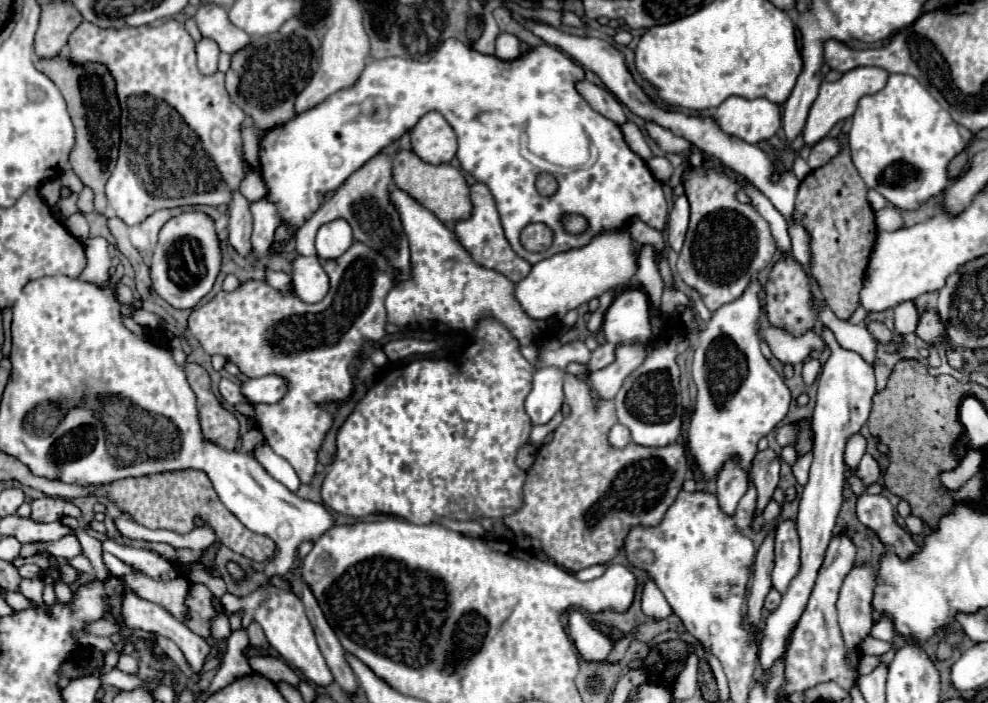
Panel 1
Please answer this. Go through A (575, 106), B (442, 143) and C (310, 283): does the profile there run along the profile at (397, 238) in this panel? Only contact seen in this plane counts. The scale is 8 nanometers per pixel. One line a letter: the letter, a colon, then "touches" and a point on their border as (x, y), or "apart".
A: touches (336, 189)
B: apart
C: touches (305, 255)

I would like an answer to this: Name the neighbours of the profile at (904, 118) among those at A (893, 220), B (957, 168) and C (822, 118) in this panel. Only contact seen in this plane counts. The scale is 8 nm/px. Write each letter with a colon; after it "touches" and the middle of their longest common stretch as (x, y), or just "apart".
A: touches (894, 207)
B: touches (950, 161)
C: touches (869, 94)

